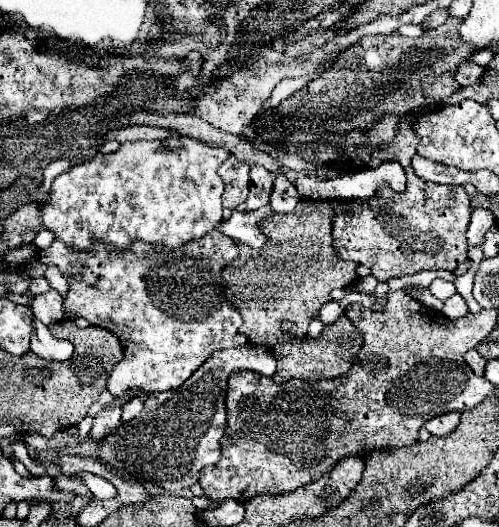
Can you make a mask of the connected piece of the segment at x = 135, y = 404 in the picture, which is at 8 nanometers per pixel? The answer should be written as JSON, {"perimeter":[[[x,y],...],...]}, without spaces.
{"perimeter":[[[132,398],[130,402],[126,402],[126,404],[122,406],[122,420],[124,420],[124,422],[132,420],[140,410],[142,410],[142,400],[140,400],[140,398]]]}

